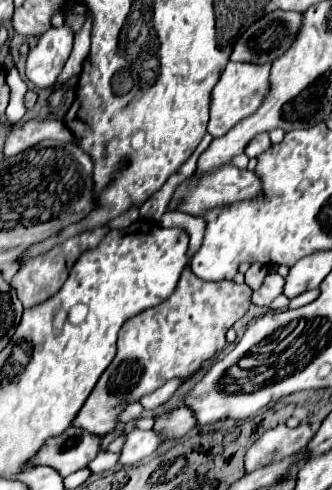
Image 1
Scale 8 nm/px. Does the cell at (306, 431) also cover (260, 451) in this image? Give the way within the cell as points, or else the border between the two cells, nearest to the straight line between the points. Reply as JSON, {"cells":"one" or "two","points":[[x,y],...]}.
{"cells":"one","points":[[283,435]]}

